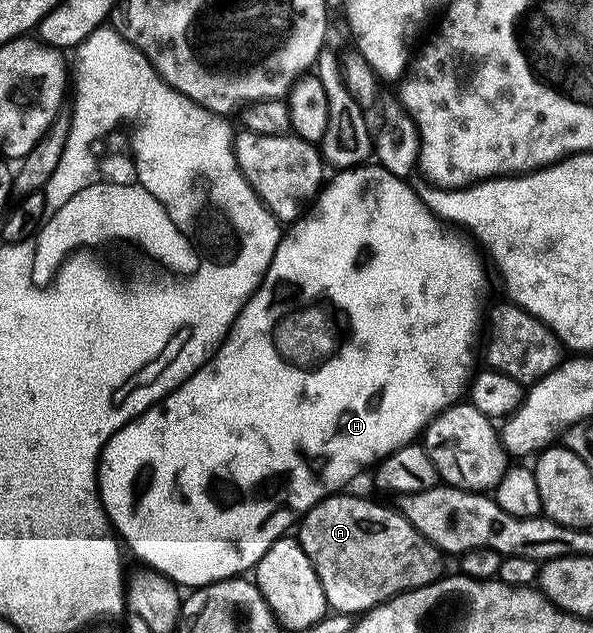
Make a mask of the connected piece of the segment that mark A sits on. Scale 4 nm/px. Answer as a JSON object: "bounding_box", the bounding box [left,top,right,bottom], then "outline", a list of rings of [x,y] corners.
{"bounding_box":[297,493,444,617],"outline":[[[336,493],[322,499],[303,516],[297,527],[299,544],[305,549],[321,581],[327,606],[332,612],[358,617],[378,603],[384,603],[394,595],[400,595],[402,591],[424,587],[426,583],[433,583],[444,574],[444,556],[441,551],[397,510],[347,494]]]}

